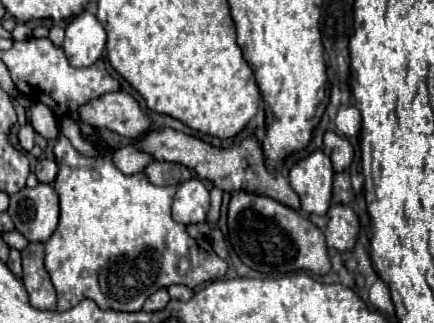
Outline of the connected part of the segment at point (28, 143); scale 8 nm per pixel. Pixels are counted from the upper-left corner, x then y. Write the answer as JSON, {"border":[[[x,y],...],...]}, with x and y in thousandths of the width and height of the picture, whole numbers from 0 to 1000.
{"border":[[[51,384],[46,390],[46,402],[41,402],[41,440],[46,440],[48,464],[67,474],[78,455],[78,421],[83,421],[83,409],[78,409],[78,396],[74,396],[74,384]]]}

